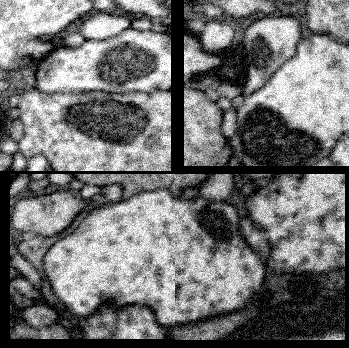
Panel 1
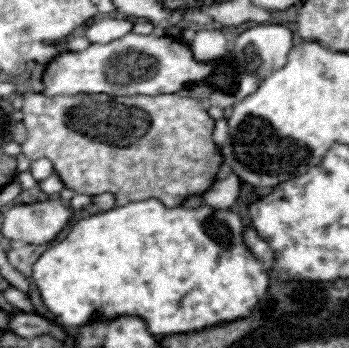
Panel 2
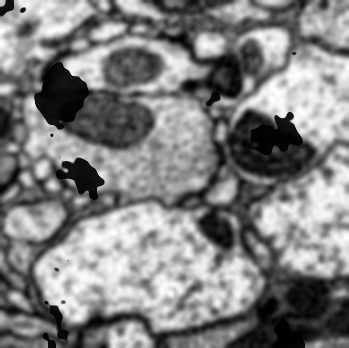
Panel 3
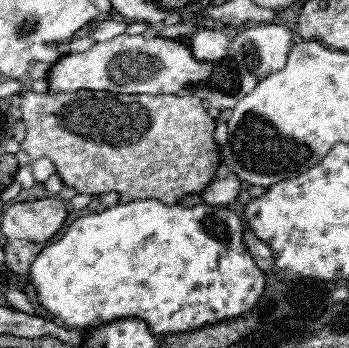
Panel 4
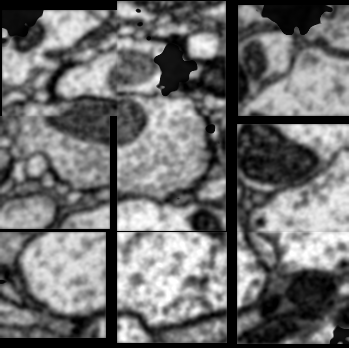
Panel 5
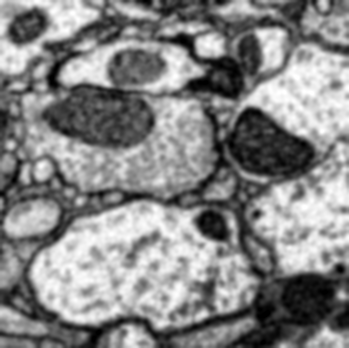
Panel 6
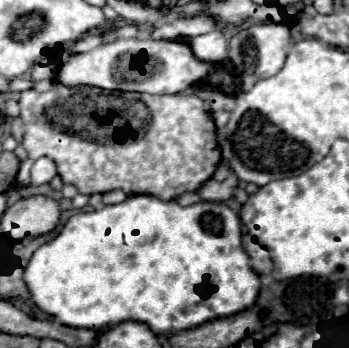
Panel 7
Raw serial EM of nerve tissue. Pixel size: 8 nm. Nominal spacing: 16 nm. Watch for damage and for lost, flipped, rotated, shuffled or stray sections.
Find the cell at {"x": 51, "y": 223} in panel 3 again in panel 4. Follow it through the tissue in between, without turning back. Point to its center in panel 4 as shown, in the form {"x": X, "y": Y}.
{"x": 37, "y": 221}

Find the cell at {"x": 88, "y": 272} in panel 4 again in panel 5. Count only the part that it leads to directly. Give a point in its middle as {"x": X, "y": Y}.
{"x": 170, "y": 263}

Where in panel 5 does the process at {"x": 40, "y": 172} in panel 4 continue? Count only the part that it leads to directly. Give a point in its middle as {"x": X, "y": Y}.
{"x": 36, "y": 166}

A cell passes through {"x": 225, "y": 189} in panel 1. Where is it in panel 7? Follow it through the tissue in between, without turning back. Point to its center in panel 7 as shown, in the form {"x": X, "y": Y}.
{"x": 212, "y": 191}

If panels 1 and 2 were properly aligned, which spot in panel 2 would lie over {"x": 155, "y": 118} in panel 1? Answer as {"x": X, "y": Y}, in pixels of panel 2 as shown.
{"x": 159, "y": 122}

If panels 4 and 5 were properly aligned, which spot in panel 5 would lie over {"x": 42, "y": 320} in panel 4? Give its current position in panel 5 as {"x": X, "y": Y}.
{"x": 31, "y": 310}

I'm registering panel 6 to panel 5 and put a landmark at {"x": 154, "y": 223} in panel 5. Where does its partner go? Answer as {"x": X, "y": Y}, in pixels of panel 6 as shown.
{"x": 161, "y": 225}

